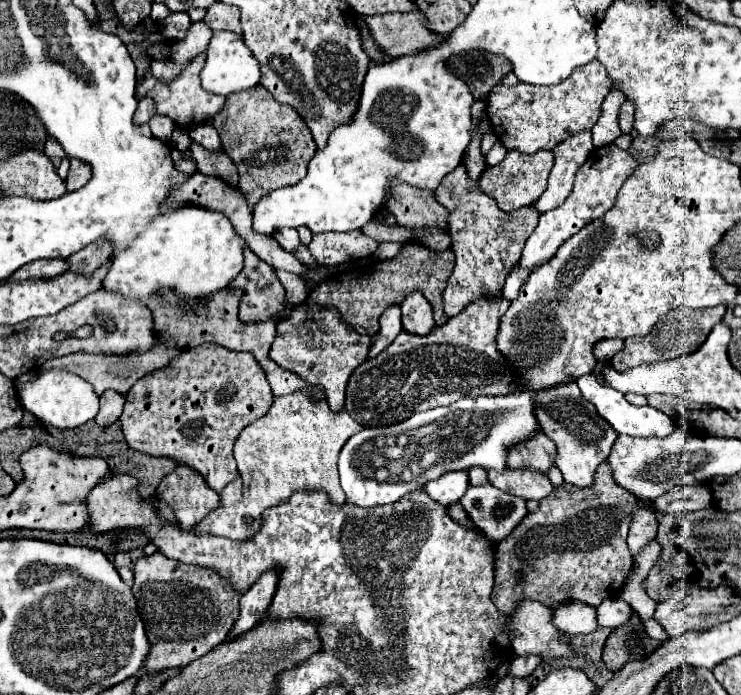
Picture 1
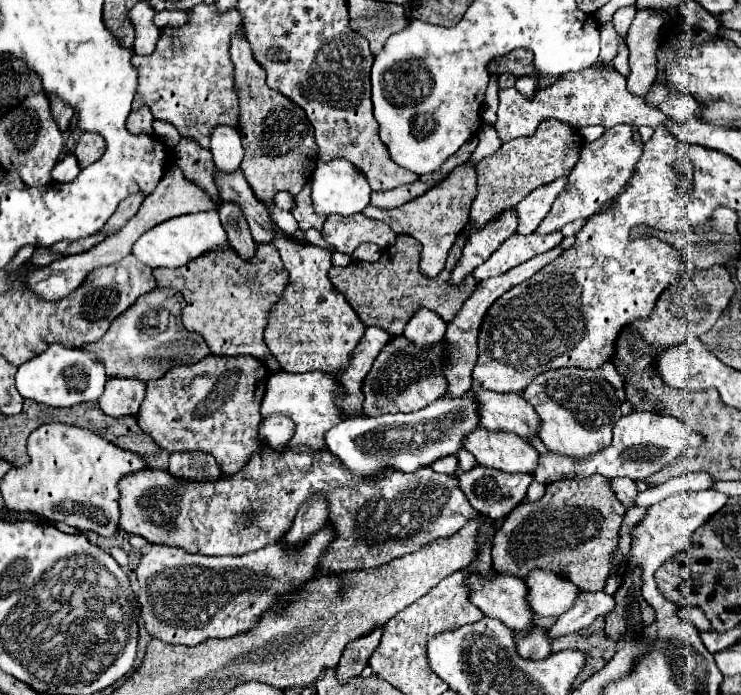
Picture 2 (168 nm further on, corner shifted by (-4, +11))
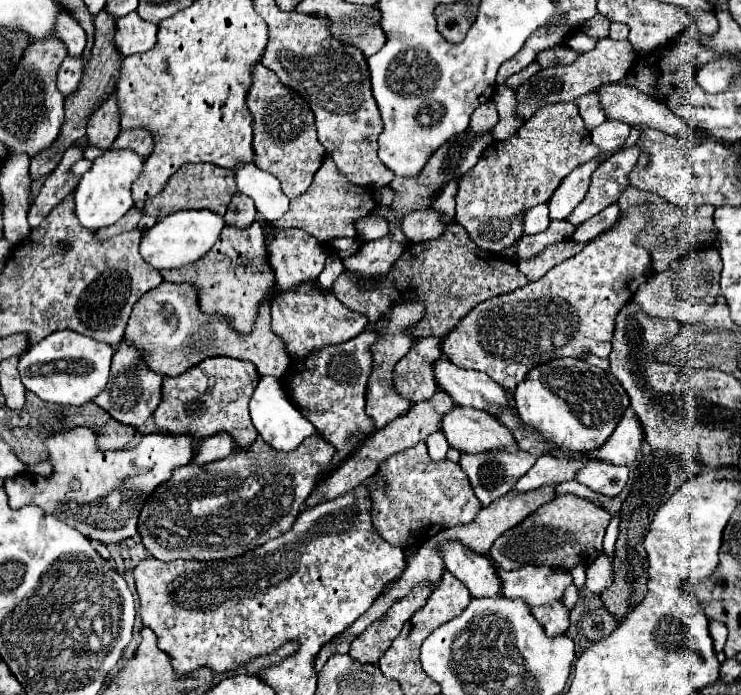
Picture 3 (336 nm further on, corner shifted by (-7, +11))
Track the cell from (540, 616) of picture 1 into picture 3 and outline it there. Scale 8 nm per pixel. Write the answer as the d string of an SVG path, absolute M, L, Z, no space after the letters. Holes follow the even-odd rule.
M447 542L447 544L443 544L443 562L445 562L447 570L467 586L467 590L473 598L503 598L501 580L497 576L497 566L487 556L479 556L459 542Z

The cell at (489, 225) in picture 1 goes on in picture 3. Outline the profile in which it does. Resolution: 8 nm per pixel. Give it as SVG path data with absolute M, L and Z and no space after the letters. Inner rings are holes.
M489 100L485 104L481 104L473 116L471 116L471 134L473 136L483 136L485 132L489 132L493 126L497 124L497 108L495 104Z

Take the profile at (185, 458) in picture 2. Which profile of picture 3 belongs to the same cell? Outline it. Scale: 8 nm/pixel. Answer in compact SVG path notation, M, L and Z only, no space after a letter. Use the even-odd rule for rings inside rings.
M219 434L213 438L207 438L203 442L199 442L195 446L195 456L191 460L191 464L195 466L203 466L215 460L223 460L225 456L229 456L233 452L233 440L227 434Z

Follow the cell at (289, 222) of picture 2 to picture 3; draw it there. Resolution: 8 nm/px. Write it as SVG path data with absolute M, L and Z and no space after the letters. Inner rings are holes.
M239 162L233 170L237 180L237 190L247 194L261 214L263 220L273 222L285 216L289 208L289 198L283 194L281 184L275 176L269 172L259 170L255 164L243 164Z

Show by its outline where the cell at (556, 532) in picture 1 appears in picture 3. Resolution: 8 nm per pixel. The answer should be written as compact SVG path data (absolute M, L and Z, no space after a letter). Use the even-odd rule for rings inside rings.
M563 494L555 500L543 504L519 526L501 534L491 546L491 558L503 570L519 570L527 564L533 566L551 566L561 570L571 570L575 566L589 568L589 564L603 554L603 536L609 526L611 514L575 494Z

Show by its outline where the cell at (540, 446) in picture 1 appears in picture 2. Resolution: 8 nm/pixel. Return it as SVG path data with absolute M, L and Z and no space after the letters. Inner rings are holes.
M472 386L472 400L478 404L480 426L488 430L516 432L520 438L528 440L536 436L536 412L522 398L522 394L498 394L482 386Z

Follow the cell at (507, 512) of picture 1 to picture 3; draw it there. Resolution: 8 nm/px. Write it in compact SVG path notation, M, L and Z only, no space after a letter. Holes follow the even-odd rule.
M481 452L461 454L461 468L469 476L471 488L481 506L489 506L499 496L515 488L515 482L529 472L535 464L535 456L529 452Z

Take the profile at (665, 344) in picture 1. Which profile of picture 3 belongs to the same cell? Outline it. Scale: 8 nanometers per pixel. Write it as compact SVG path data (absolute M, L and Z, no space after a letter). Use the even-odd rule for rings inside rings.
M713 246L689 252L685 258L675 260L665 272L653 274L651 280L639 288L633 300L639 302L639 308L643 308L643 312L647 312L651 318L677 320L679 324L697 324L717 300L721 266L719 250Z

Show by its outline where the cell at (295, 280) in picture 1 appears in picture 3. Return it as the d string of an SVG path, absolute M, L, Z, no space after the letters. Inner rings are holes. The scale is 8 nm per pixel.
M255 220L247 230L225 226L215 246L203 258L183 268L161 270L161 276L167 282L193 284L197 290L199 310L205 314L225 316L229 326L239 334L249 334L253 330L263 300L267 300L267 296L277 288L275 270L271 268L269 254L265 250L265 238L259 220Z

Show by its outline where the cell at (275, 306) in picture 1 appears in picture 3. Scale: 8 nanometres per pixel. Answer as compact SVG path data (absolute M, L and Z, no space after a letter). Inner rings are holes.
M237 192L237 194L233 196L233 200L231 200L227 212L225 212L225 222L227 222L229 226L235 226L235 228L239 228L239 230L245 230L247 226L253 224L255 214L257 214L257 208L255 208L253 200L251 200L249 196Z

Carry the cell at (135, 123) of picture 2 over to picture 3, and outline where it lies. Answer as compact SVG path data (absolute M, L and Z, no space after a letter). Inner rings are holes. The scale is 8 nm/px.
M133 128L133 130L121 132L111 148L131 148L147 158L151 154L153 142L155 140L153 140L151 132L147 132L147 128Z

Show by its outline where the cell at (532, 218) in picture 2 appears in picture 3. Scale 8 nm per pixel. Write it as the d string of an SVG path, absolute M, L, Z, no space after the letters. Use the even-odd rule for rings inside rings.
M537 204L535 208L529 208L523 216L523 232L525 234L539 234L547 230L549 226L549 208L547 204Z

